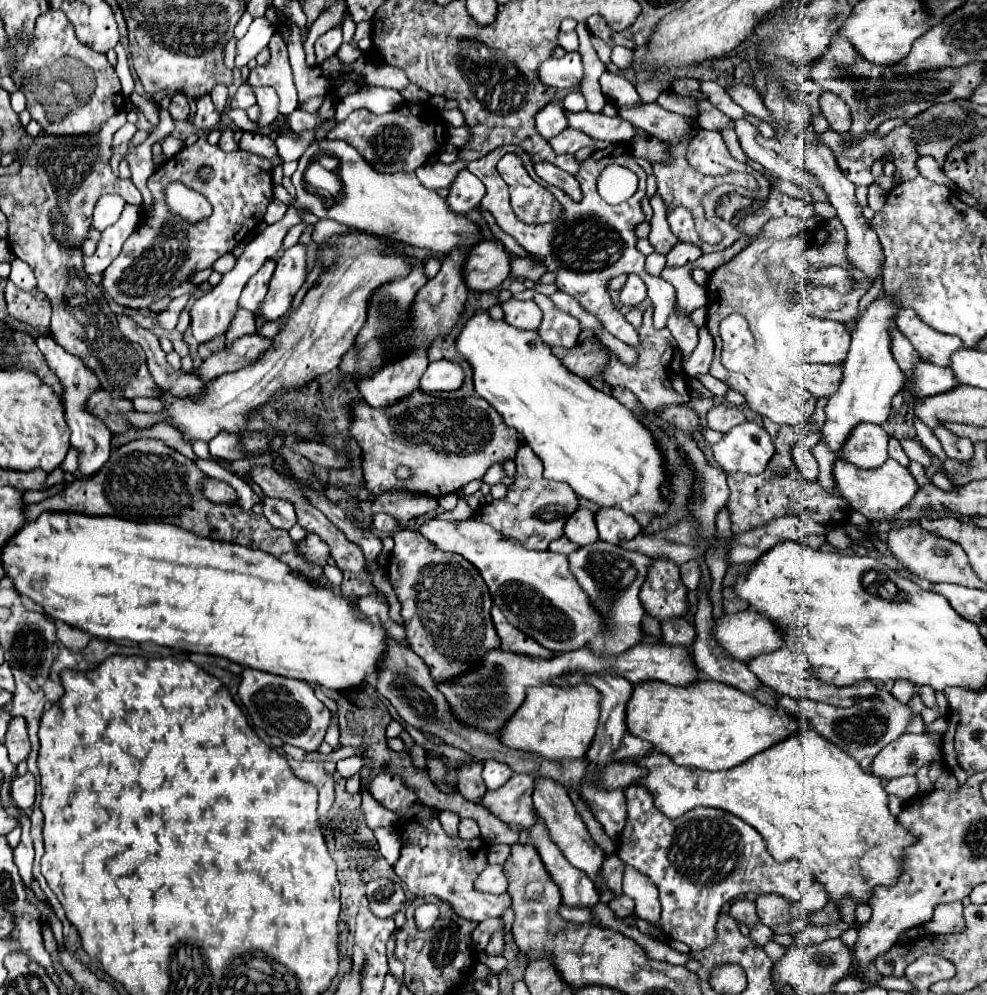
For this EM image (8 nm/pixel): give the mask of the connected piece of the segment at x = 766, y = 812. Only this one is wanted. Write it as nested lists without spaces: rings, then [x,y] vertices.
[[[811,727],[789,735],[789,739],[781,739],[773,747],[727,771],[681,767],[675,765],[667,755],[657,751],[635,759],[625,759],[625,763],[635,763],[647,769],[647,775],[639,777],[635,785],[645,787],[655,797],[655,807],[663,815],[673,819],[695,807],[717,807],[741,817],[763,835],[769,853],[777,861],[787,861],[795,857],[805,867],[809,867],[815,879],[825,885],[829,899],[837,905],[843,895],[851,895],[855,903],[867,903],[873,887],[893,885],[901,875],[899,865],[903,849],[913,843],[911,835],[899,823],[895,823],[895,817],[887,809],[887,791],[883,787],[883,781],[863,771],[853,757],[849,757],[845,751],[821,737]]]

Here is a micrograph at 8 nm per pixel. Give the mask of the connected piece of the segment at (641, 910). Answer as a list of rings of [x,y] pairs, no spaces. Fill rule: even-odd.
[[[625,865],[625,881],[623,889],[631,891],[631,899],[635,901],[635,915],[659,927],[659,899],[657,887],[637,869]]]

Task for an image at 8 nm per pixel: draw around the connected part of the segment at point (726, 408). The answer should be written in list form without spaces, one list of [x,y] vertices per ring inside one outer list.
[[[717,405],[707,413],[707,425],[709,429],[727,433],[731,427],[737,427],[747,421],[745,409],[735,405]]]

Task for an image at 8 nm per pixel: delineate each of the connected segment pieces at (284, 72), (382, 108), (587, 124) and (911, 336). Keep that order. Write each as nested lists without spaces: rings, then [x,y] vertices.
[[[275,33],[269,41],[271,49],[271,61],[267,65],[257,65],[253,71],[249,71],[249,85],[271,85],[279,93],[279,113],[291,113],[298,108],[298,94],[291,65],[287,59],[287,47],[279,33]]]
[[[361,87],[353,95],[347,95],[339,101],[337,111],[335,111],[335,125],[339,125],[351,111],[355,109],[366,108],[376,115],[384,114],[387,112],[401,107],[403,95],[395,89],[385,89],[385,87]]]
[[[567,111],[567,123],[571,129],[577,129],[593,139],[609,141],[609,143],[623,143],[629,141],[635,133],[635,127],[629,121],[623,121],[621,117],[607,117],[603,113],[571,113]]]
[[[901,309],[897,313],[897,327],[913,343],[915,351],[921,355],[921,361],[933,365],[949,365],[949,355],[963,347],[961,339],[947,333],[937,333],[927,327],[911,309]]]

